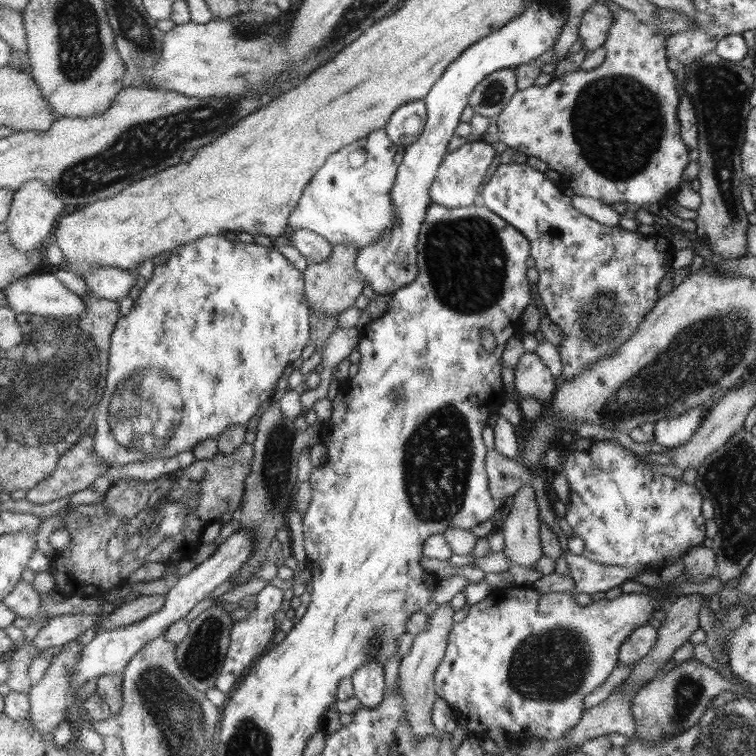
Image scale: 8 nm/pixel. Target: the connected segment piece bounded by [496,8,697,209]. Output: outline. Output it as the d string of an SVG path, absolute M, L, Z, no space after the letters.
M625 8L614 11L613 23L603 44L607 50L604 62L594 69L555 76L548 86L533 85L517 90L496 117L497 140L524 152L527 157L546 162L548 168L568 180L568 186L578 196L589 196L607 205L626 203L631 208L638 205L647 209L656 202L664 204L680 190L683 172L690 162L690 150L681 139L677 117L679 79L666 66L666 40L680 30L695 29L697 24L681 10L658 10L651 22L641 22Z

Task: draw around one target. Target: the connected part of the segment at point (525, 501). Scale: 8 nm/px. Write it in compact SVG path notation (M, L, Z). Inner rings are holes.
M532 485L520 487L509 504L510 512L501 527L505 540L502 551L511 561L510 566L535 570L543 552L538 505Z

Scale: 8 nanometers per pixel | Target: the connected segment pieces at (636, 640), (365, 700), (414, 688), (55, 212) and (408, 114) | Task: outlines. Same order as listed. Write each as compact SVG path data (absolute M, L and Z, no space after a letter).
M648 622L643 624L620 645L617 666L634 665L652 650L656 641L657 630Z
M379 660L365 662L351 674L355 697L365 708L378 706L385 695L384 664Z
M450 603L438 605L440 607L429 616L426 630L419 632L414 637L410 652L400 658L400 666L398 668L399 679L397 684L399 684L399 692L405 700L403 709L405 714L407 714L406 720L409 722L410 730L417 740L424 740L431 734L438 733L438 735L442 735L434 727L431 720L432 707L437 698L434 675L447 649L447 640L454 624L452 616L455 611L450 606Z
M41 180L26 181L14 191L6 219L7 231L12 244L20 252L43 250L51 241L57 220L69 210L58 196L54 194Z
M424 99L412 101L399 106L383 129L394 144L405 147L420 136L425 127L426 117Z

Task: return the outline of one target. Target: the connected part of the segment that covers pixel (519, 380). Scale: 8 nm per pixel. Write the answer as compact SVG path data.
M525 352L515 368L517 398L533 396L542 402L551 400L557 390L557 381L536 352Z

